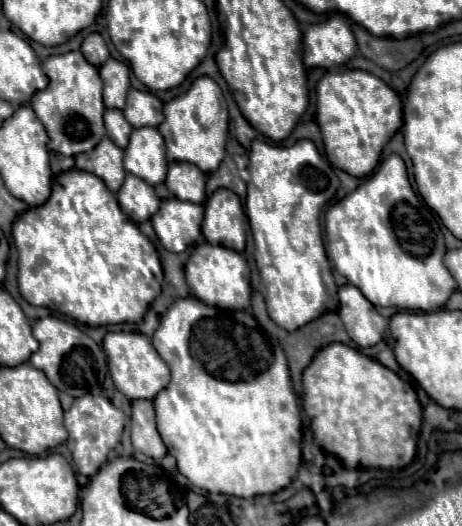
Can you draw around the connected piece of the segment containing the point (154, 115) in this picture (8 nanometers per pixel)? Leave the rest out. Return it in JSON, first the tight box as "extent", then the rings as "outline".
{"extent":[123,88,163,128],"outline":[[[131,88],[123,112],[129,124],[133,124],[133,128],[145,128],[145,126],[155,128],[163,120],[163,102],[155,98],[151,92],[141,92]]]}

